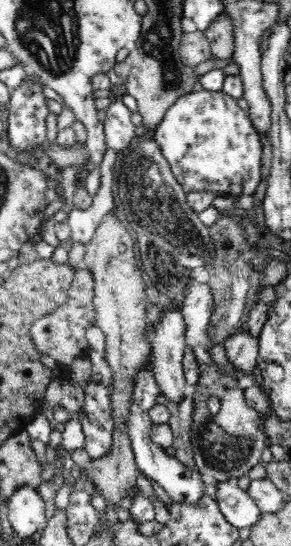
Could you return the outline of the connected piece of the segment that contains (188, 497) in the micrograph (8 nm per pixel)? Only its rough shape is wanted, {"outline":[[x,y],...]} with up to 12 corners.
{"outline":[[152,361],[135,376],[128,428],[140,473],[171,503],[194,506],[202,474],[153,442],[160,387]]}

